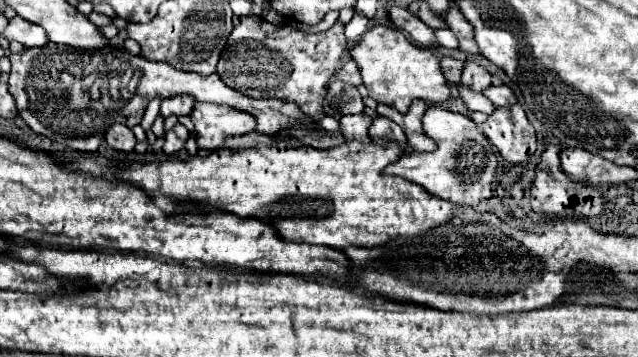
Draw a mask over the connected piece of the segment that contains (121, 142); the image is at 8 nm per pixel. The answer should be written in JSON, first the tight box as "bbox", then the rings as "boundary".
{"bbox":[105,125,137,155],"boundary":[[[111,125],[109,133],[105,133],[105,141],[117,153],[125,153],[125,155],[133,153],[133,147],[137,143],[133,131],[127,125]]]}

